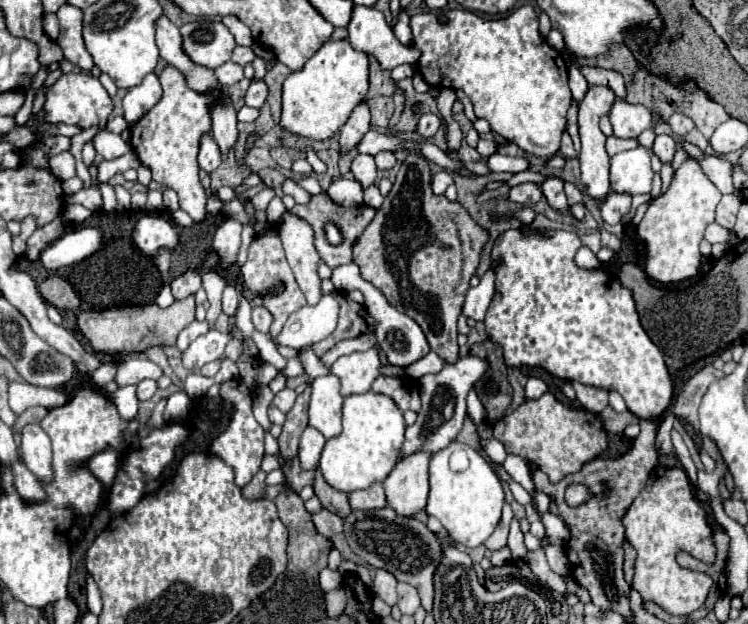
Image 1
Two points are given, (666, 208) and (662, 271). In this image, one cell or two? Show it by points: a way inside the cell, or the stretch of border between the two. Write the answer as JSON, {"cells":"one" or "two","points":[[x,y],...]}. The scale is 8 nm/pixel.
{"cells":"one","points":[[677,240]]}

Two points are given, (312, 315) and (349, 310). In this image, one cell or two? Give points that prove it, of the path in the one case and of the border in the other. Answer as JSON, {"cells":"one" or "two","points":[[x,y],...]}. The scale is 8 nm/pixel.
{"cells":"two","points":[[311,346],[328,338],[338,325],[340,305],[331,293]]}

